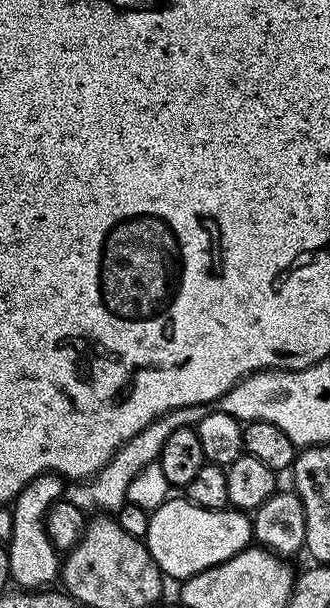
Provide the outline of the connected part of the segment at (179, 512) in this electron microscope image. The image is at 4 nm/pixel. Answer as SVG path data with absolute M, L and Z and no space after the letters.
M168 498L151 512L149 528L143 537L149 554L164 577L182 582L201 570L209 570L237 555L252 543L252 517L230 506L202 508L186 498Z

